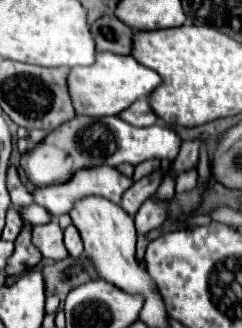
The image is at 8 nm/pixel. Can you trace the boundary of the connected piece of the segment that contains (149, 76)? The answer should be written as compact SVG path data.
M97 52L91 66L71 68L67 76L67 88L73 100L75 114L79 116L115 116L129 108L141 96L149 96L161 84L161 76L151 68L139 64L131 56L117 56L113 52Z

